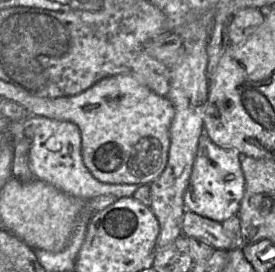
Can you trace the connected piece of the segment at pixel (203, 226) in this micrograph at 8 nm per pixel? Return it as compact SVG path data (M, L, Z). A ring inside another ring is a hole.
M188 210L183 216L182 235L203 240L216 250L233 250L243 244L240 235L230 236L220 222Z

